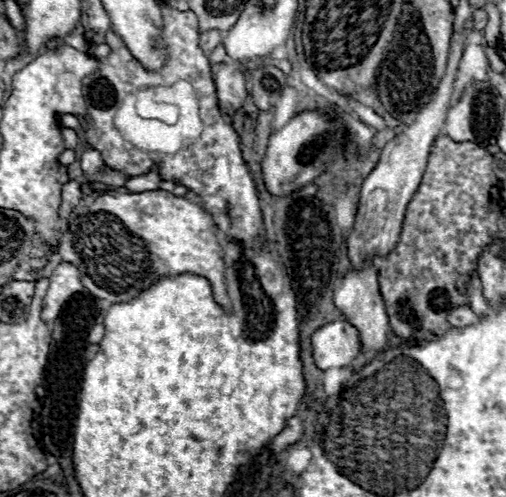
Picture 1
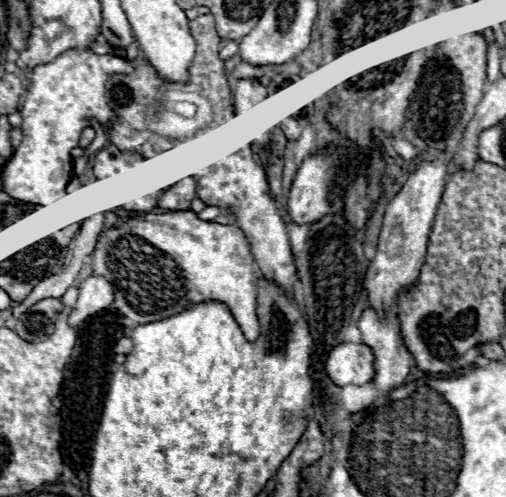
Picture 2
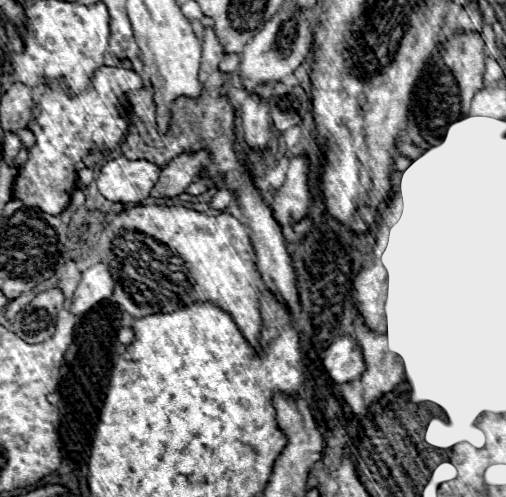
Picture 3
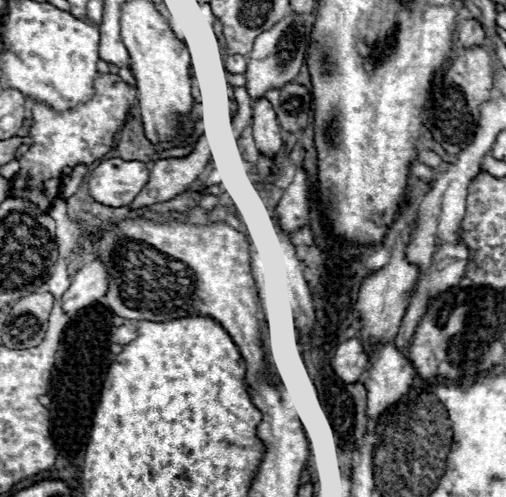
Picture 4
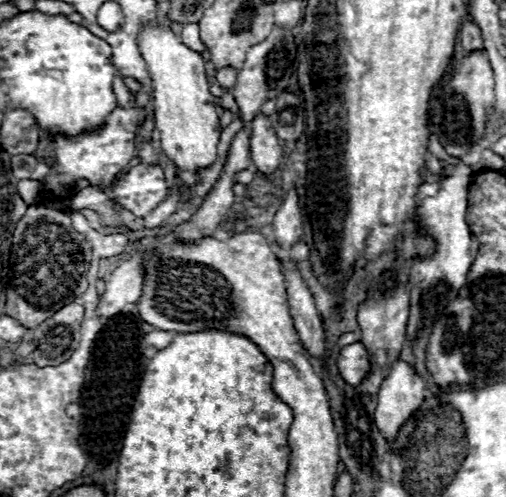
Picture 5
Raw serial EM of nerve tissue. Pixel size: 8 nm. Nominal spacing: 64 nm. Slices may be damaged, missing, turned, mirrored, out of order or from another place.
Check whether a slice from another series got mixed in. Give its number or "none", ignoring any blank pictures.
none

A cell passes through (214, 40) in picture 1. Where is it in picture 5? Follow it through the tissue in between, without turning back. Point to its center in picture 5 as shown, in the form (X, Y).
(226, 77)

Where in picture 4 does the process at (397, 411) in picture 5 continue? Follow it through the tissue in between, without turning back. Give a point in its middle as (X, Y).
(391, 377)

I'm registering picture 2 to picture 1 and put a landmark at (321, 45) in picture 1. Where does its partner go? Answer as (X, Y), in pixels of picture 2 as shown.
(340, 49)

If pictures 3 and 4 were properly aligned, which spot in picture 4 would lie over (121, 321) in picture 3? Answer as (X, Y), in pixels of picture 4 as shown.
(110, 324)

